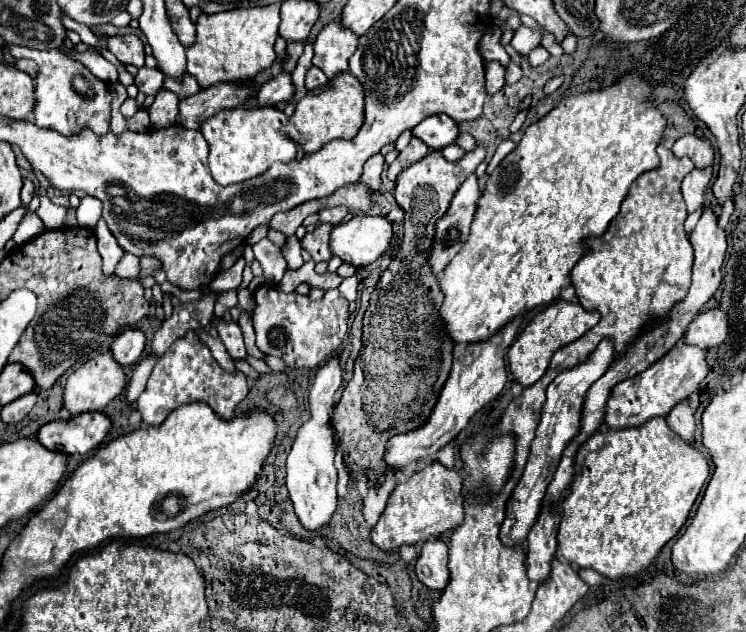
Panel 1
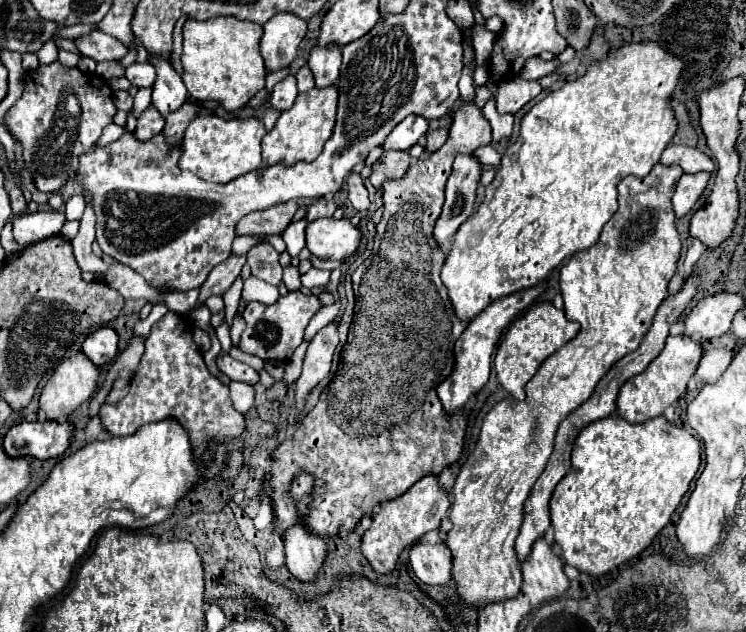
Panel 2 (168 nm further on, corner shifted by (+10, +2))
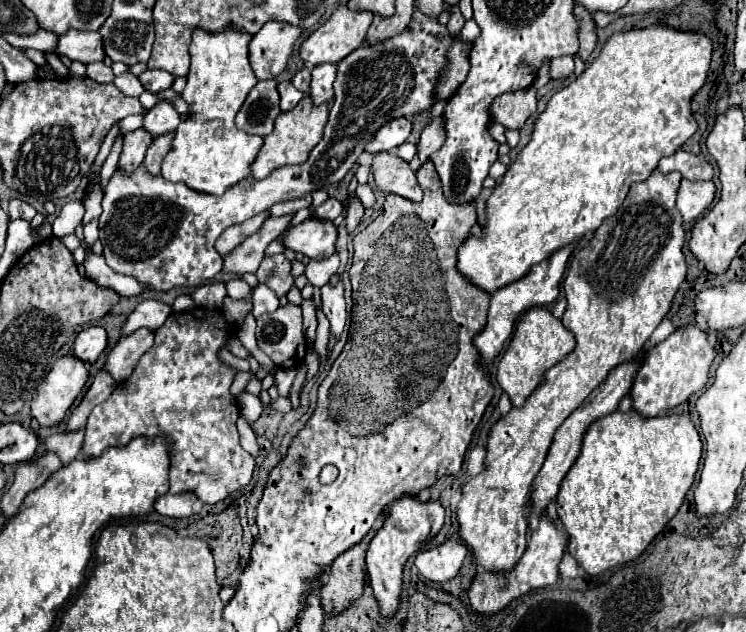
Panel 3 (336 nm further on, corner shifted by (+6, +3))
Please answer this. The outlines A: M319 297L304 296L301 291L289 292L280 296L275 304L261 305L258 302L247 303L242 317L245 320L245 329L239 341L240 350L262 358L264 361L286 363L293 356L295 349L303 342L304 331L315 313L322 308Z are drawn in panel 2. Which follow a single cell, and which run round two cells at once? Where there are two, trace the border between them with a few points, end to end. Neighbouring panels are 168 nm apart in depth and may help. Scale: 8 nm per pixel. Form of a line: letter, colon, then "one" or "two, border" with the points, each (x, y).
A: one

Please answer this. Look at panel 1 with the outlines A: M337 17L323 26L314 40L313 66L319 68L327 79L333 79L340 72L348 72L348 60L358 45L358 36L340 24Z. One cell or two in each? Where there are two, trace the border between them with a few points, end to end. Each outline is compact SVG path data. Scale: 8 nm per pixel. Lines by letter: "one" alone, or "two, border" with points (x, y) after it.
A: one

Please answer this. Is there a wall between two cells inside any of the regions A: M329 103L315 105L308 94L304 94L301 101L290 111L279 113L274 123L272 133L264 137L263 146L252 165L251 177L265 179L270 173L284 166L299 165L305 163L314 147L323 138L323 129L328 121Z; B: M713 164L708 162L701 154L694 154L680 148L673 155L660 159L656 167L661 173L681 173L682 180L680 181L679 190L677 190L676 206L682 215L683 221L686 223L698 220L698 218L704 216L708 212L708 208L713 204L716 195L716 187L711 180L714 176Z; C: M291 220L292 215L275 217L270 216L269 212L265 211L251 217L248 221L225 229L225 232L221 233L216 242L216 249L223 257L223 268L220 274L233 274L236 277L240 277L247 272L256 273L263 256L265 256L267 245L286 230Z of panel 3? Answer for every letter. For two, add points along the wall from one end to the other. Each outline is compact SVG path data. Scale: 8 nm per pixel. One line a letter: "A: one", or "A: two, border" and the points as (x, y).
A: one
B: two, border (682, 178), (702, 181), (710, 180)
C: two, border (270, 216), (256, 232), (247, 236), (223, 258)

